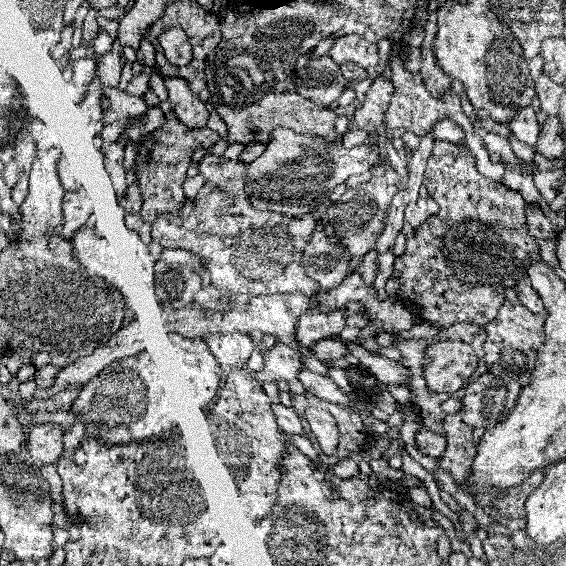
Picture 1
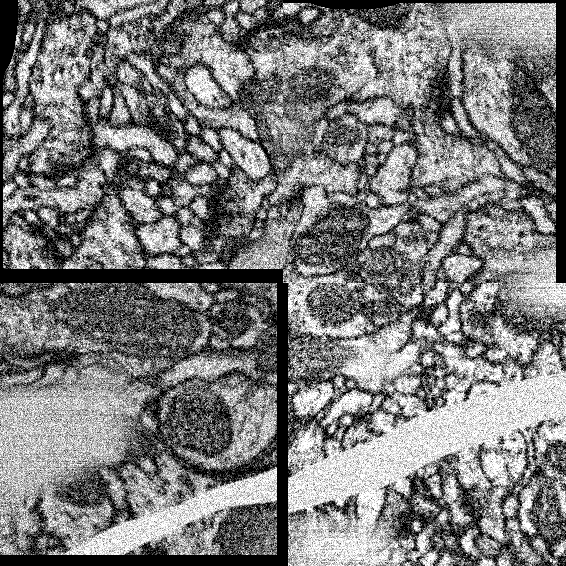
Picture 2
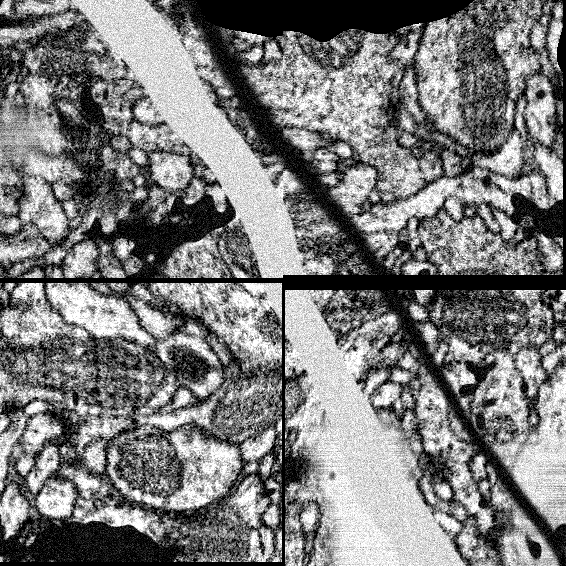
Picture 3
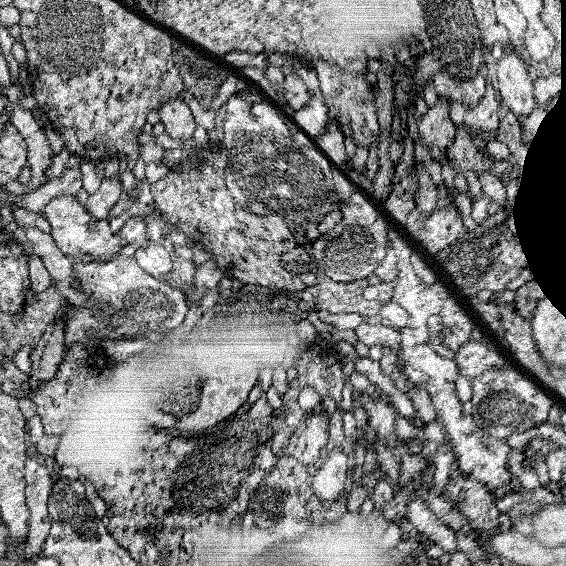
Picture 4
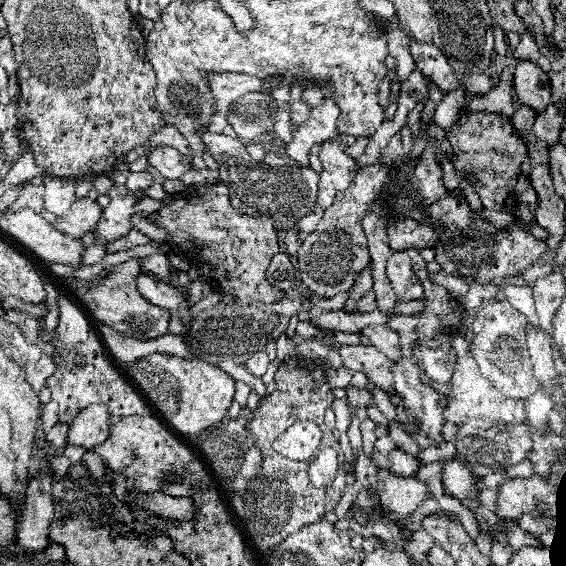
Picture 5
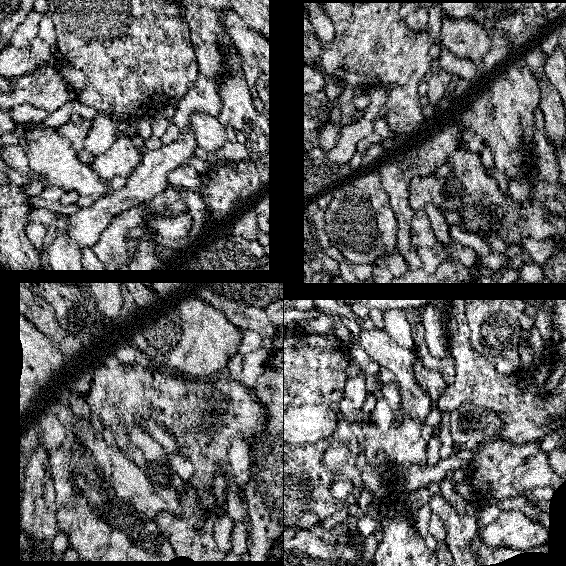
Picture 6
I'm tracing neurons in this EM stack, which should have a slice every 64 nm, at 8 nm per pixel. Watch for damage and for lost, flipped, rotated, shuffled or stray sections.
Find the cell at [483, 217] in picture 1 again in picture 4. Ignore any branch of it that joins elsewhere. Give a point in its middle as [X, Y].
[458, 267]

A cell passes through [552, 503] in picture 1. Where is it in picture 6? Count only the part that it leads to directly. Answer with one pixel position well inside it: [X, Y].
[511, 529]

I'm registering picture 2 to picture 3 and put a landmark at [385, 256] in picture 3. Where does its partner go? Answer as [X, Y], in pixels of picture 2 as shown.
[428, 250]

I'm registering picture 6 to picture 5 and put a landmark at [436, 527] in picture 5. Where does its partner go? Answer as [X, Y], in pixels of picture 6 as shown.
[436, 500]

